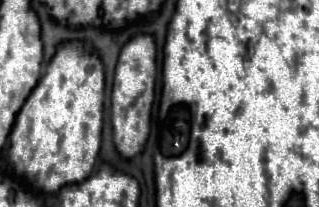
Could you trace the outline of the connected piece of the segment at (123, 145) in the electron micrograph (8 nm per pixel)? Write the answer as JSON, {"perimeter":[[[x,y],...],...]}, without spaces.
{"perimeter":[[[136,36],[120,52],[114,86],[112,86],[112,128],[114,144],[122,158],[130,160],[142,152],[148,132],[150,132],[150,108],[154,100],[154,80],[156,80],[156,62],[154,62],[154,38]]]}

